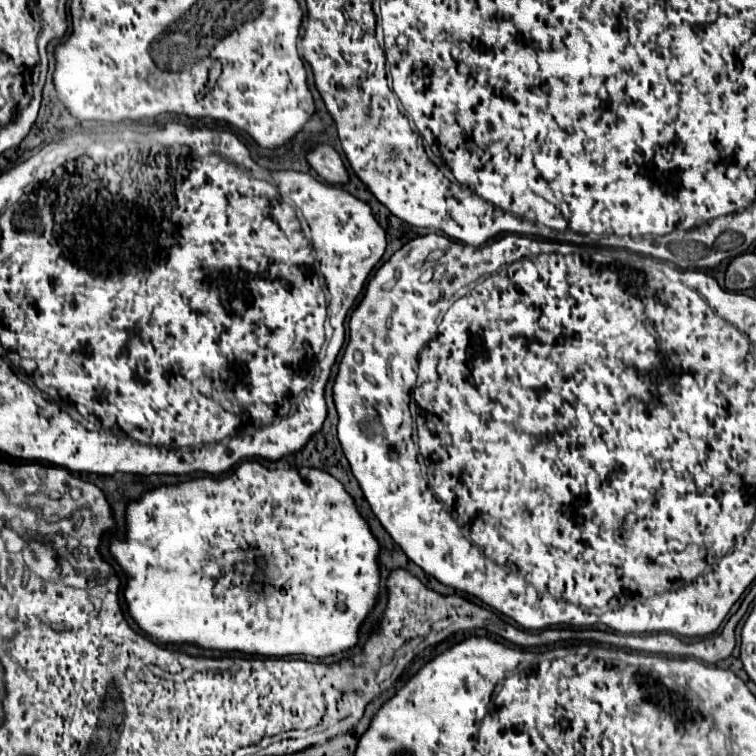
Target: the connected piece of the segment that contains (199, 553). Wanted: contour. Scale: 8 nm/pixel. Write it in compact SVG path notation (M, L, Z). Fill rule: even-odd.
M246 460L242 462L234 474L224 476L224 478L210 478L210 476L200 476L192 478L188 482L178 482L170 486L158 486L152 490L142 492L138 500L130 500L124 512L126 518L126 534L124 536L112 536L110 540L110 554L120 566L126 584L124 584L124 600L128 606L128 614L132 620L142 628L144 634L148 634L154 642L164 644L164 646L180 646L180 644L192 644L204 650L222 650L222 652L240 652L249 656L264 656L270 658L284 658L284 656L314 656L314 658L324 658L324 656L336 656L342 654L358 644L360 638L360 626L368 618L368 614L374 610L380 598L380 544L376 536L372 534L368 522L360 518L362 514L356 508L354 498L346 492L344 484L336 480L332 474L324 472L322 468L306 468L306 476L300 474L296 466L288 468L266 468L258 460ZM218 544L224 552L230 552L230 558L236 562L234 566L226 568L226 582L228 582L228 596L226 598L214 598L212 596L212 586L214 580L208 578L202 568L208 560L208 548ZM252 558L256 560L256 572L246 570L246 562ZM268 600L276 600L276 610L268 608Z

